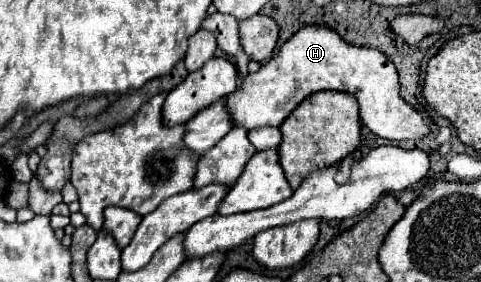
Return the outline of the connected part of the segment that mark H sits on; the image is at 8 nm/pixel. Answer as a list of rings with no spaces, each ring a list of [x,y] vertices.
[[[307,25],[299,29],[257,73],[249,73],[227,97],[227,111],[233,127],[247,131],[257,127],[279,127],[283,119],[315,91],[345,91],[359,99],[359,115],[375,135],[403,141],[429,135],[423,117],[399,95],[395,65],[373,47],[355,47],[345,43],[333,29]]]

